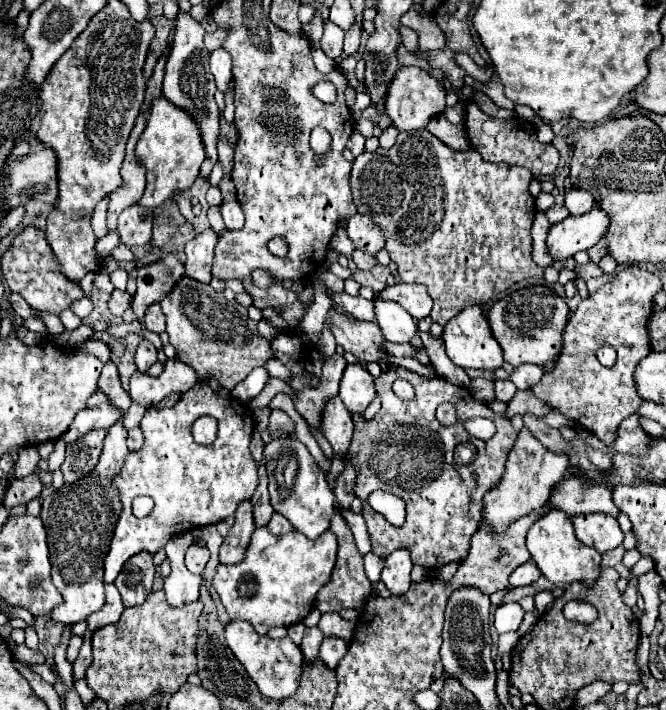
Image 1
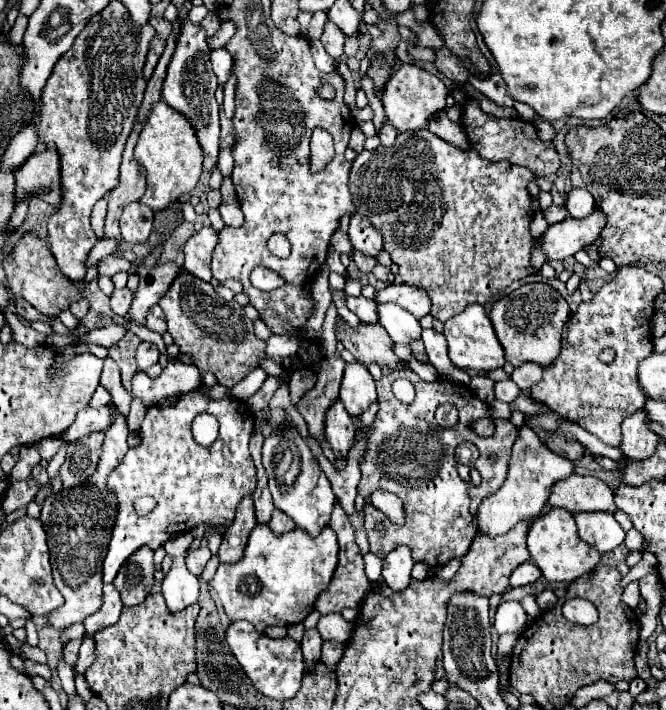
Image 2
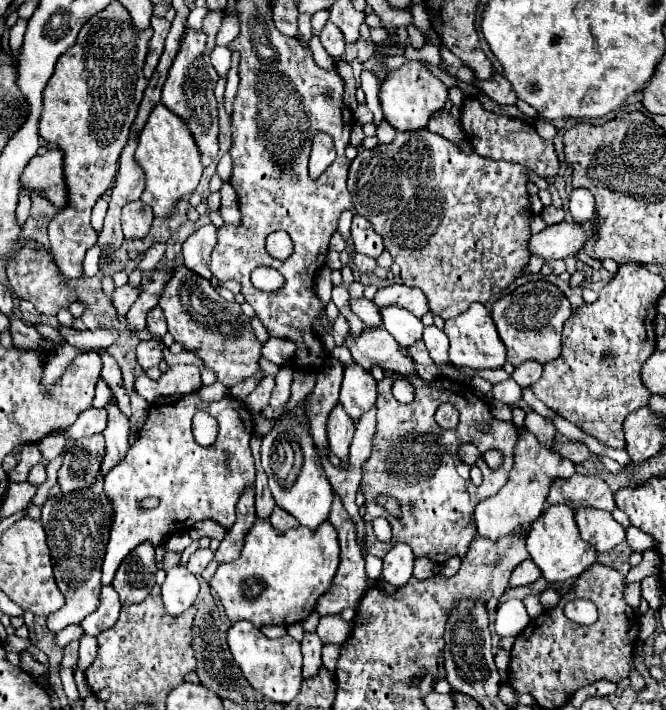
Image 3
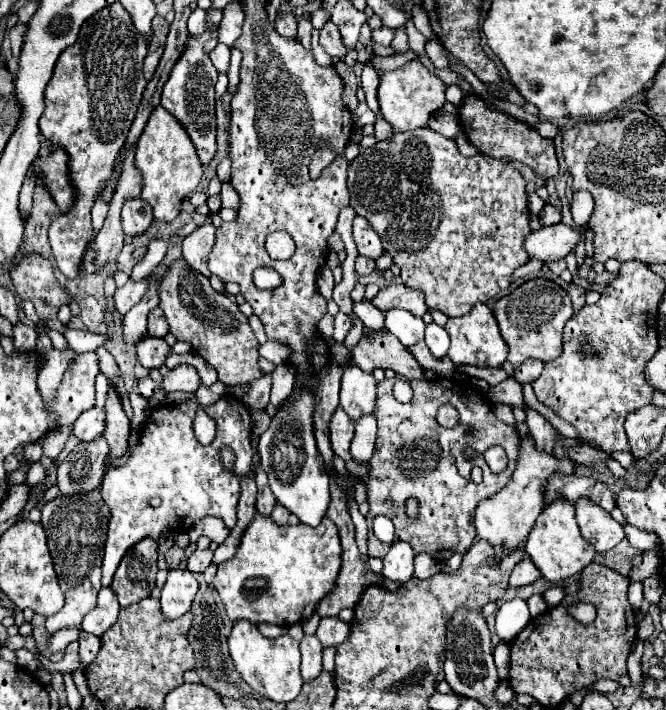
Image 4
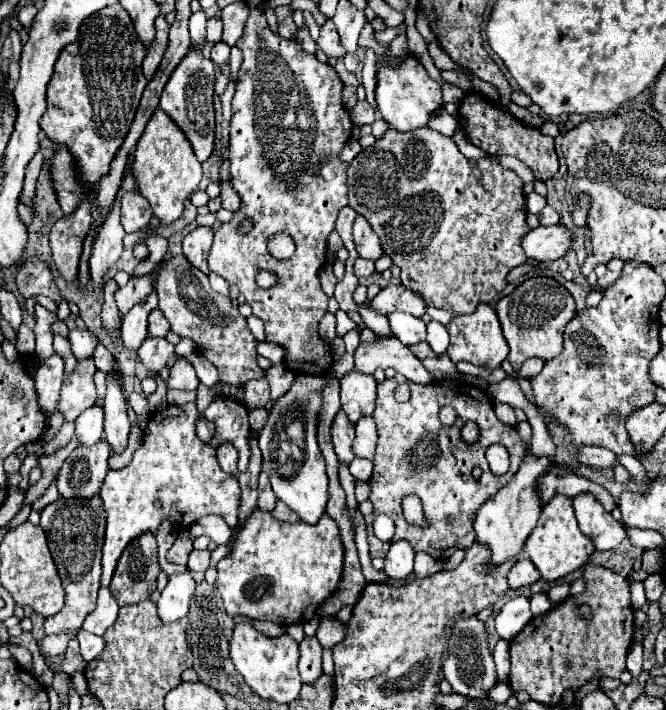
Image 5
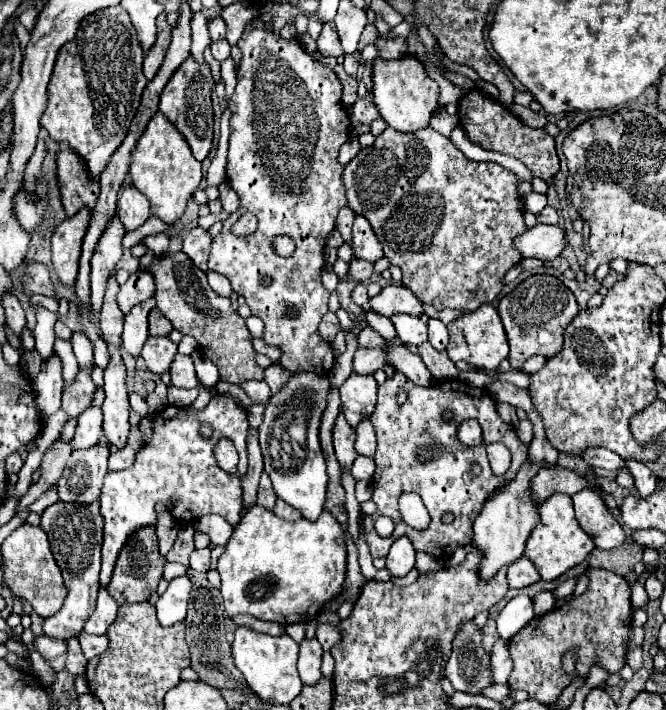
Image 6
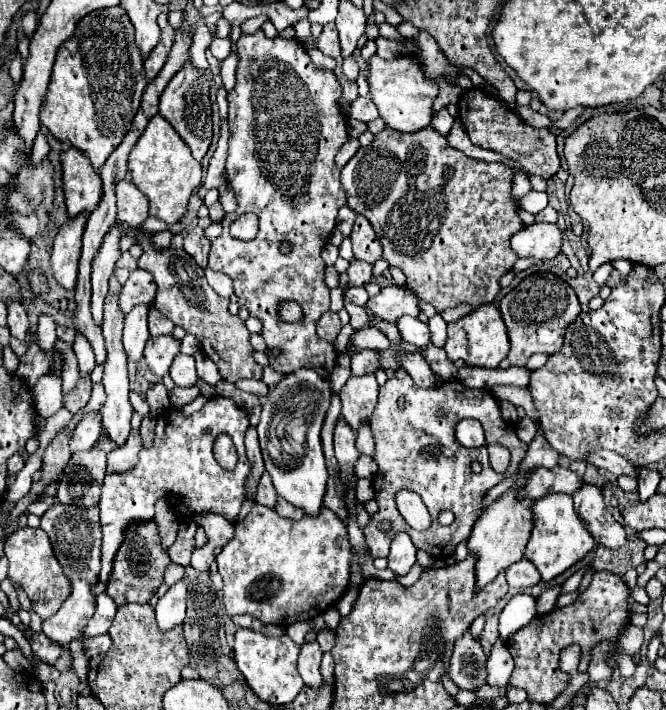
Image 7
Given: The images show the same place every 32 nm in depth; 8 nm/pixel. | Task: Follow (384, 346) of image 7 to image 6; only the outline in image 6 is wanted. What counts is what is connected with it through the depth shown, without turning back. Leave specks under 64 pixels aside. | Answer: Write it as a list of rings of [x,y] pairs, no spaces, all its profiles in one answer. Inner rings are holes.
[[[366,326],[362,328],[358,334],[356,334],[356,340],[358,340],[358,346],[362,348],[384,348],[384,344],[388,344],[388,340],[384,336],[380,336],[374,328]]]

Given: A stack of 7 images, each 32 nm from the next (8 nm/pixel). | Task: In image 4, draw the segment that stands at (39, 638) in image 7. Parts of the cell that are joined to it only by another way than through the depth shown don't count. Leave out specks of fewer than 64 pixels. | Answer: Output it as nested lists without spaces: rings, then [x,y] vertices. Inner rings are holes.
[[[66,628],[66,630],[60,630],[60,632],[52,634],[52,636],[46,640],[46,646],[48,646],[48,650],[50,650],[52,654],[64,652],[64,648],[68,646],[68,642],[76,640],[78,634],[80,634],[78,628]]]

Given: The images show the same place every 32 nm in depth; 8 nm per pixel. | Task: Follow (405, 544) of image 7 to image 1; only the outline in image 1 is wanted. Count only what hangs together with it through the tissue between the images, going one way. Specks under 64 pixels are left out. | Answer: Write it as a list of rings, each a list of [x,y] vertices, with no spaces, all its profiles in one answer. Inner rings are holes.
[[[398,548],[396,552],[388,554],[384,560],[384,570],[382,570],[382,582],[392,594],[404,594],[410,588],[410,570],[412,570],[412,560],[410,552]]]

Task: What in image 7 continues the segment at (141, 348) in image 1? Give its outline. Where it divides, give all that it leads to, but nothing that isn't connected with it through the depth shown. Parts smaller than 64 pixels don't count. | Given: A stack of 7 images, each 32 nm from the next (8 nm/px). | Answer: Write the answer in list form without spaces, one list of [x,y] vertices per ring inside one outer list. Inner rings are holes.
[[[172,334],[150,338],[148,346],[144,350],[146,364],[150,366],[150,370],[156,376],[164,378],[172,366],[172,360],[180,354],[180,346],[182,346],[182,342],[178,338],[174,338]]]

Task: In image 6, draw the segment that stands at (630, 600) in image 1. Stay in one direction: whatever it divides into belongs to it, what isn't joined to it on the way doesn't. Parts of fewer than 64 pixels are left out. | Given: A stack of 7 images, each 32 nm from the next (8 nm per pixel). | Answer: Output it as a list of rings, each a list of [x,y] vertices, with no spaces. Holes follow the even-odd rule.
[[[635,582],[635,584],[631,587],[631,605],[634,609],[644,607],[649,598],[646,594],[645,588],[639,582]]]

